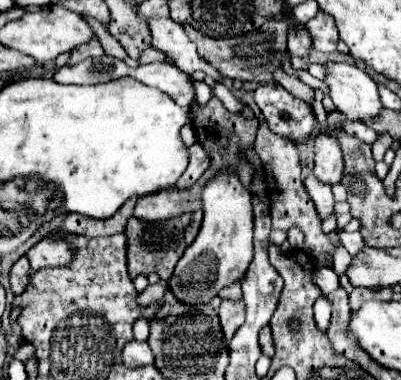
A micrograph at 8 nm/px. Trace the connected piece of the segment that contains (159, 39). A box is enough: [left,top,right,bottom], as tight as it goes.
[148,17,222,81]

